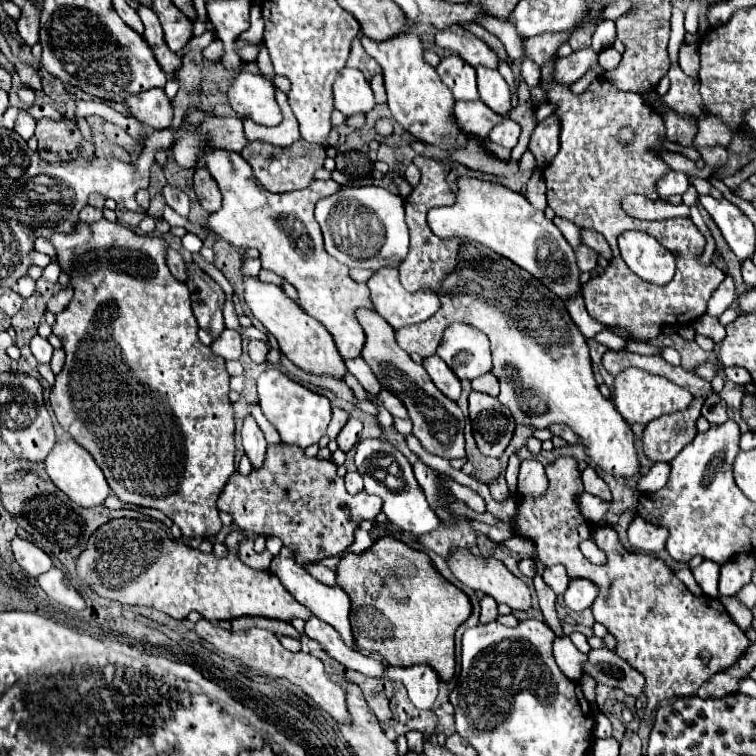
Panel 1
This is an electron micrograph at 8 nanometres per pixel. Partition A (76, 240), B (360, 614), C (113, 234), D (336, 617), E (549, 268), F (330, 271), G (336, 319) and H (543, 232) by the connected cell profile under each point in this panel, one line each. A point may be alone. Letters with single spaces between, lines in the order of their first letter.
A C
B
D
E H
F G

